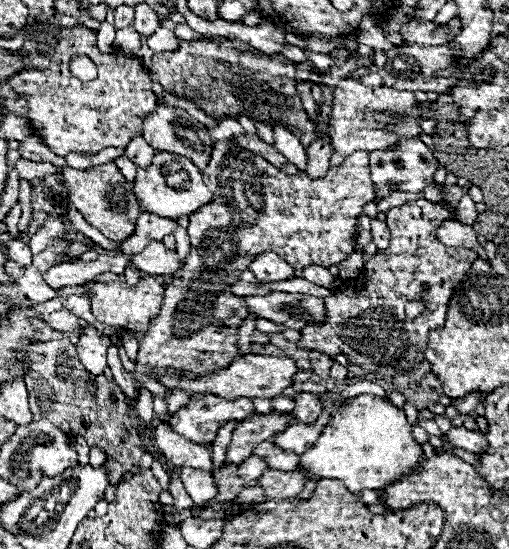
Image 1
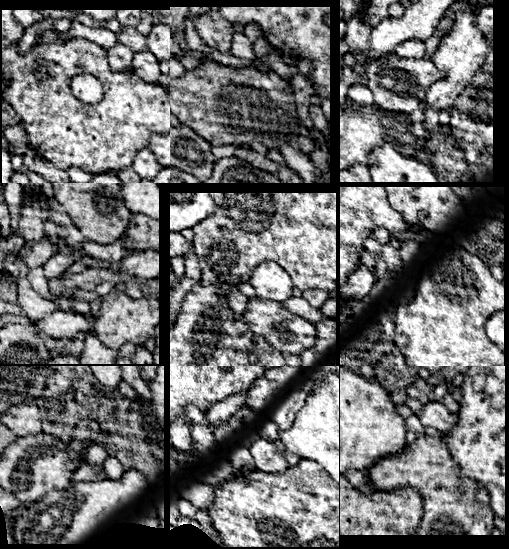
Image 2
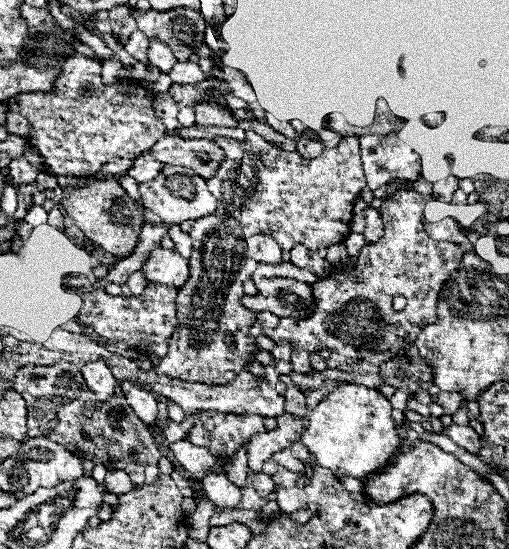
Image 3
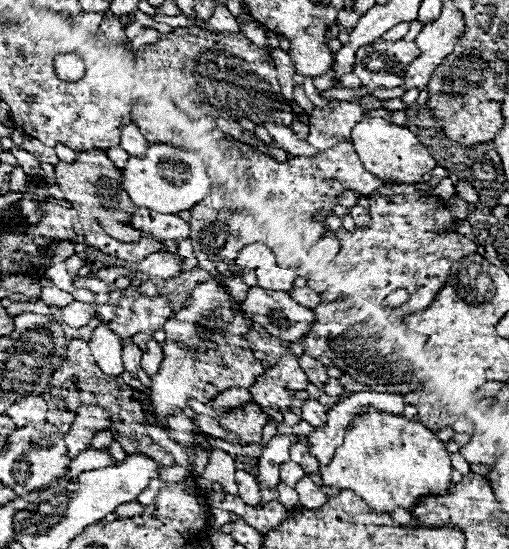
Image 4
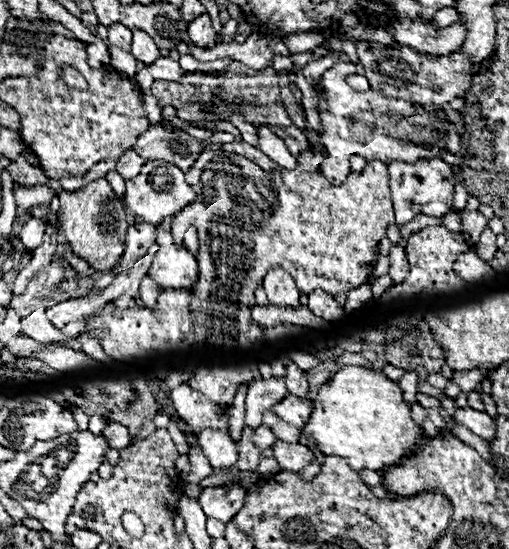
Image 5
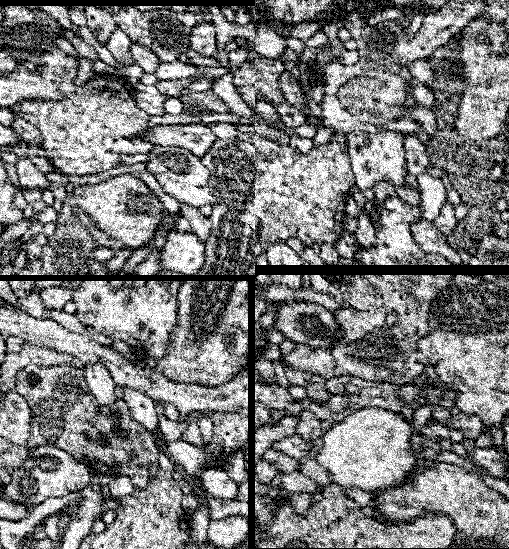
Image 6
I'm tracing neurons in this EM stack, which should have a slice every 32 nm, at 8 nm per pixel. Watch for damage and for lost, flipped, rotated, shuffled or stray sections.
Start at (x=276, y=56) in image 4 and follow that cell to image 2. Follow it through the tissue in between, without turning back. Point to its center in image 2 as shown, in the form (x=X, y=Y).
(x=302, y=84)

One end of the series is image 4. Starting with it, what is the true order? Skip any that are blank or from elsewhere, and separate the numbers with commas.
4, 2, 1, 5, 3, 6

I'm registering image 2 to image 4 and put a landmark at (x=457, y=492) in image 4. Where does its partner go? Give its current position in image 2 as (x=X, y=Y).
(x=415, y=455)

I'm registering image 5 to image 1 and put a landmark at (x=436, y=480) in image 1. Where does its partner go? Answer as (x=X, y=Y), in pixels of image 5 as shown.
(x=442, y=467)

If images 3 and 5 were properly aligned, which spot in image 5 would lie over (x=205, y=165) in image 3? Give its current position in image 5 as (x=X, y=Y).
(x=184, y=158)

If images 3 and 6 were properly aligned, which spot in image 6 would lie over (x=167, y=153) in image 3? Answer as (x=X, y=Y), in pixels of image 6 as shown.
(x=156, y=135)

